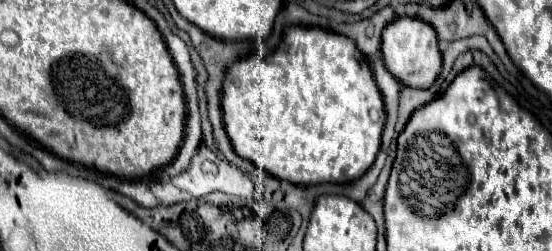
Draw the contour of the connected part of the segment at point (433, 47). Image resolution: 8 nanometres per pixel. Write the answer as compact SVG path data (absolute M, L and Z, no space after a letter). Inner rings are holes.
M401 16L385 26L383 30L383 44L381 44L381 56L385 62L385 68L405 86L411 88L429 88L441 74L441 52L437 46L437 34L431 28L431 24L419 20L419 18L407 18Z

